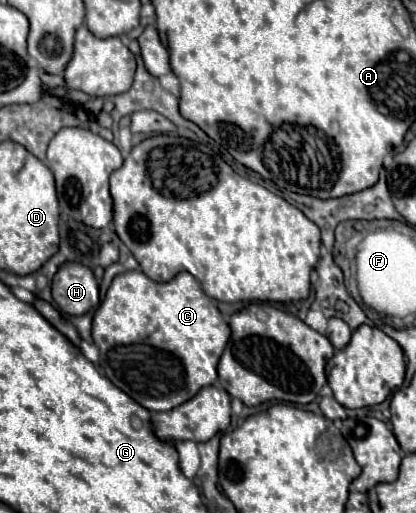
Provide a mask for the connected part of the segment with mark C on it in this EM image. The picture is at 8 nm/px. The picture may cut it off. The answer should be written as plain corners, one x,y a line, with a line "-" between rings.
141,270
119,274
113,278
105,300
93,316
93,344
99,348
101,372
149,412
173,410
175,406
191,400
201,388
215,384
217,364
229,336
229,324
189,272
181,272
165,284
151,280

